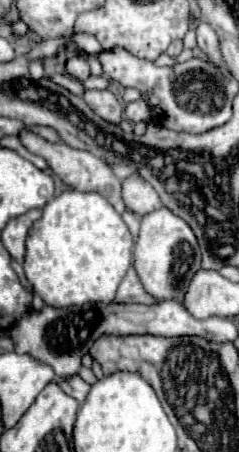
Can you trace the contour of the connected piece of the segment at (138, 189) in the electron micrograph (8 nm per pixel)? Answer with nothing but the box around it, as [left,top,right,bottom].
[123,174,163,216]

